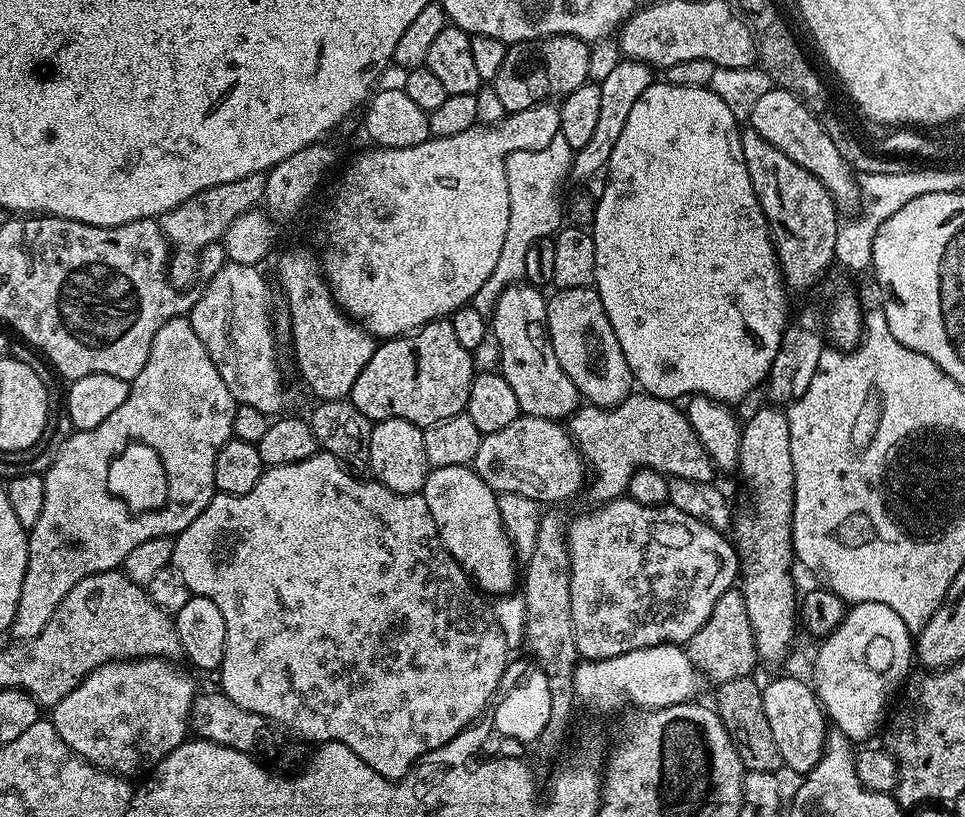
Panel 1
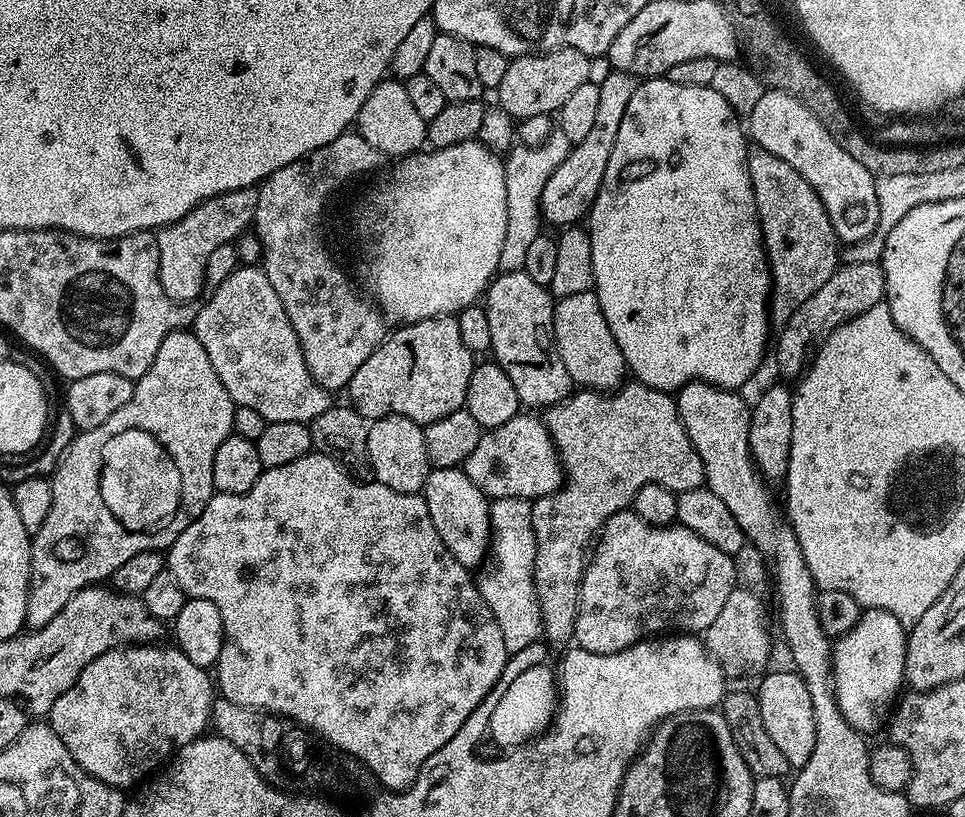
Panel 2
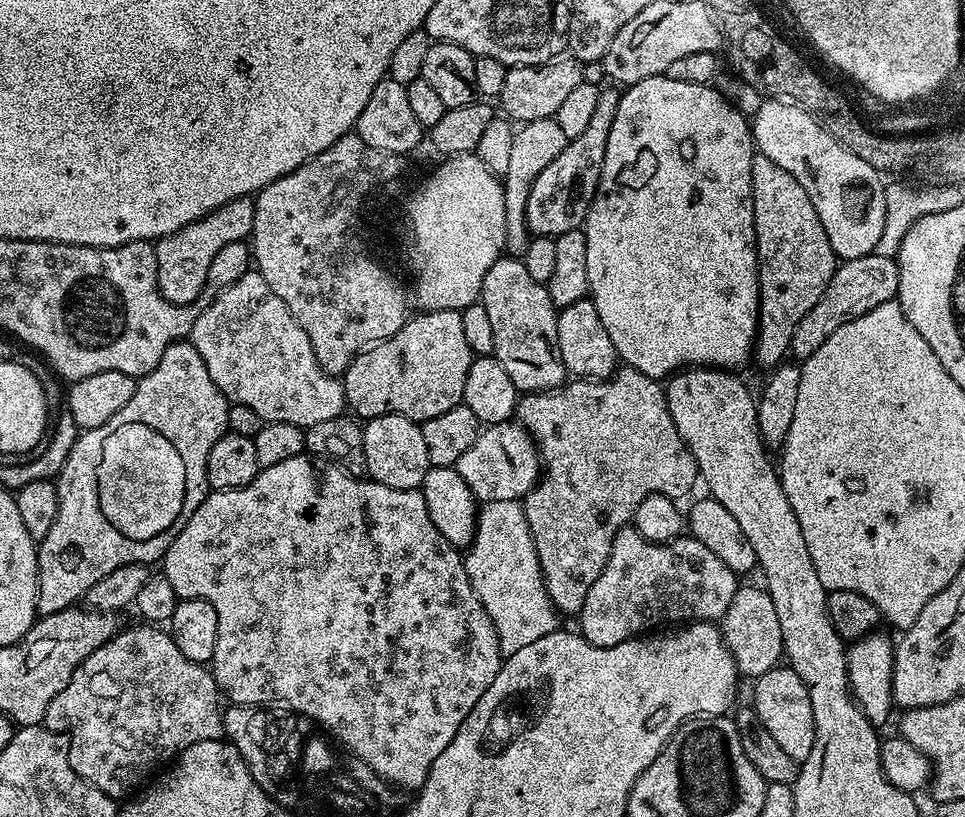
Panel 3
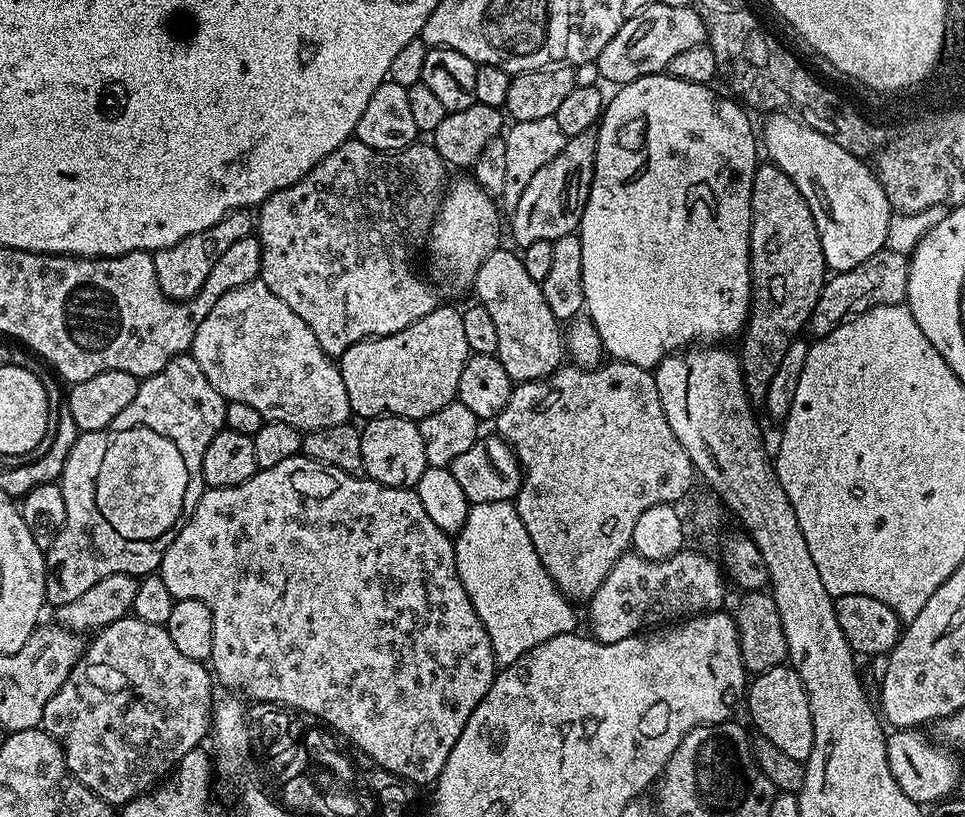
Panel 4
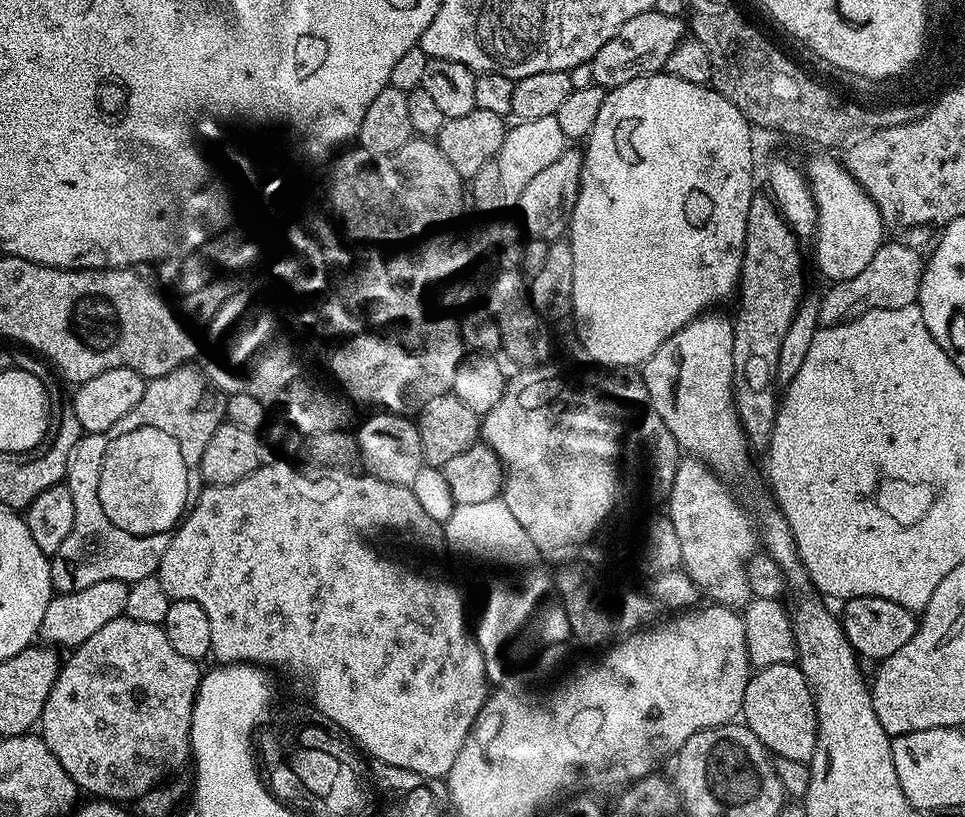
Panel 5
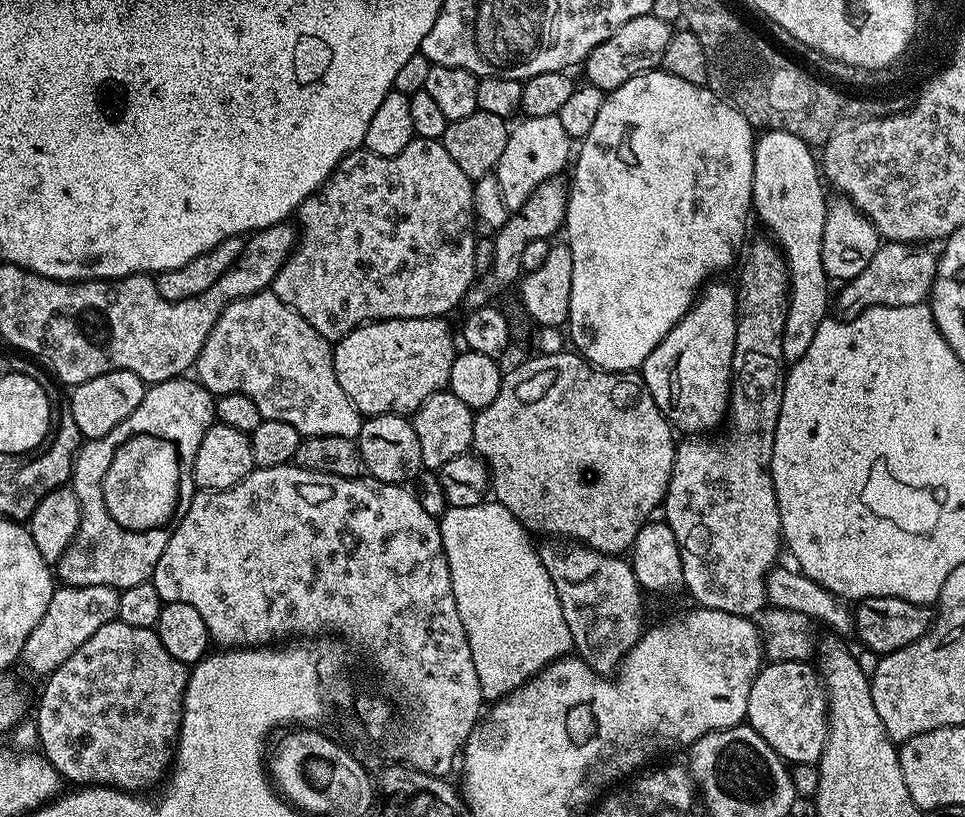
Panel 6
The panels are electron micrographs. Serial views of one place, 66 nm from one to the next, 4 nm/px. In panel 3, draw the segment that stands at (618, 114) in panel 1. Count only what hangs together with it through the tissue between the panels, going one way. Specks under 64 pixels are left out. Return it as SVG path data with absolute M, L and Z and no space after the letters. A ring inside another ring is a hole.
M605 87L601 91L598 107L590 117L586 131L578 134L578 138L569 140L562 154L558 154L558 158L554 158L554 162L550 162L550 166L534 178L534 186L530 186L530 202L526 202L526 222L532 236L561 236L566 234L566 230L580 228L588 216L602 174L602 162L606 158L610 126L614 124L614 114L618 114L621 93L612 88Z

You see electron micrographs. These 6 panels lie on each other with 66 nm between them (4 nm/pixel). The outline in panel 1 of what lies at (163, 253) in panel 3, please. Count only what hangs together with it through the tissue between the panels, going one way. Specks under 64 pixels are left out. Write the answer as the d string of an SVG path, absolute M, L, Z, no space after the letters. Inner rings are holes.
M265 173L250 174L246 178L238 178L236 182L226 182L222 186L202 190L194 194L194 198L186 198L186 202L159 217L160 228L171 245L168 279L174 288L178 290L186 288L198 274L199 257L206 245L217 243L225 230L232 225L234 218L247 217L257 207L255 204L259 205L263 201L265 190Z

